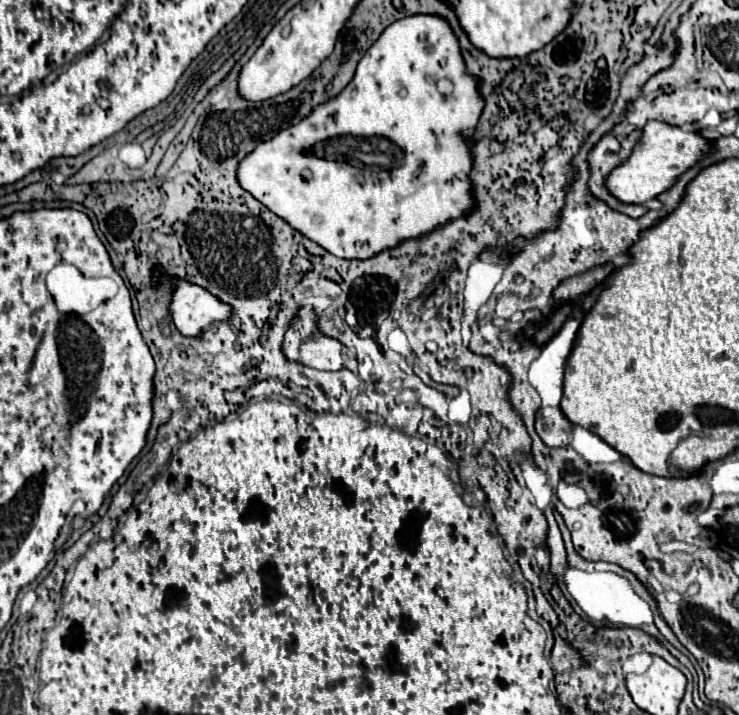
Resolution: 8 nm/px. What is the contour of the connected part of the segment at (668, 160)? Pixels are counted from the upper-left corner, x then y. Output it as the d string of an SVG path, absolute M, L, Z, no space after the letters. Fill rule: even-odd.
M647 123L643 127L641 141L633 147L633 153L627 163L615 167L607 179L607 187L611 195L615 195L623 203L647 203L657 195L671 189L677 179L691 167L695 167L701 159L717 153L715 143L705 139L697 131L687 131L681 127L673 127L667 123Z

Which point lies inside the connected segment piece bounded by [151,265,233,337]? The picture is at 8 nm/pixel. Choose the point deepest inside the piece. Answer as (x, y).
(193, 309)

